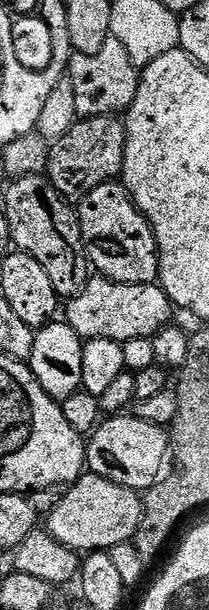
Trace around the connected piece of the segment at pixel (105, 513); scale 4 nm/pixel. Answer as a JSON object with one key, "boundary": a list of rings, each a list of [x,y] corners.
{"boundary":[[[84,476],[79,482],[69,485],[63,494],[64,499],[60,498],[55,503],[46,518],[48,521],[47,533],[51,534],[52,539],[58,544],[77,552],[109,552],[116,545],[133,541],[136,529],[139,528],[142,511],[142,498],[137,491],[128,490],[124,486],[115,486],[113,482],[107,482],[105,478]]]}

